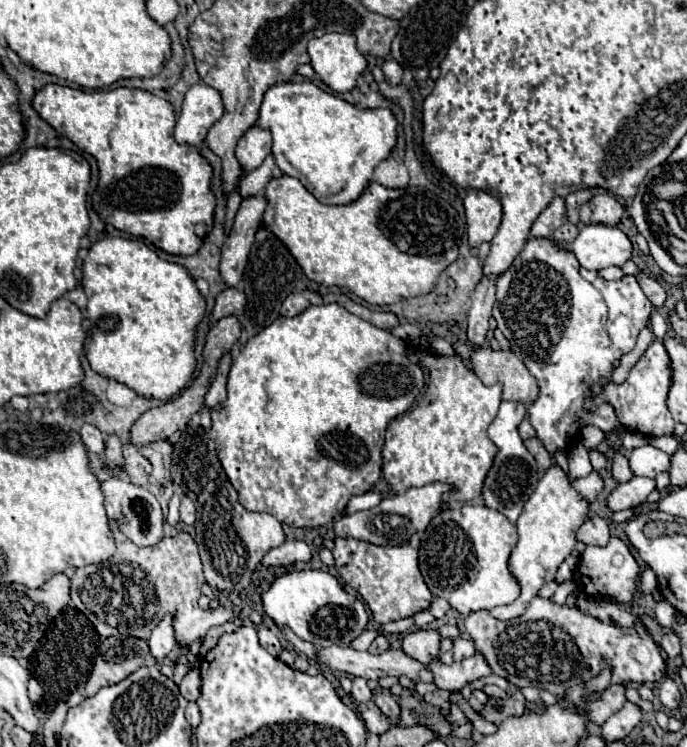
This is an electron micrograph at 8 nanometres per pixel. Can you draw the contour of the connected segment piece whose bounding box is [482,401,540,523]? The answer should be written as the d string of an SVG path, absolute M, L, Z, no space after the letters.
M502 401L496 419L488 427L488 437L498 447L498 453L496 453L494 463L492 463L492 467L490 467L490 471L488 471L486 479L484 479L482 497L484 497L484 503L490 509L500 511L512 523L516 523L518 515L522 513L524 503L528 501L528 497L532 495L532 491L536 489L538 479L540 479L540 471L538 471L536 459L524 447L524 441L518 435L518 423L524 419L524 415L526 415L526 405L514 403L514 401Z

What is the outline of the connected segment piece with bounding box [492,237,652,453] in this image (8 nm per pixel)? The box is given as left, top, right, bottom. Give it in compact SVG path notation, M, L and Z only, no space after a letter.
M528 237L514 263L498 277L492 313L512 351L518 349L518 357L538 379L540 395L528 407L528 419L550 453L570 449L570 441L578 441L584 425L596 425L602 431L614 429L618 419L612 405L602 403L594 411L586 411L584 397L596 383L612 381L614 361L634 349L652 311L636 277L590 281L574 253L559 249L548 237Z

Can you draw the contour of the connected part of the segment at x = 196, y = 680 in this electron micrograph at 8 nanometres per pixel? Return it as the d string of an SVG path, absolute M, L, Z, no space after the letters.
M190 669L188 675L182 679L180 693L188 701L196 701L198 699L198 693L200 693L200 673L198 673L198 669Z

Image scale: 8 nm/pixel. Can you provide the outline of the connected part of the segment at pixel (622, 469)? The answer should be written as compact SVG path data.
M616 453L614 455L614 459L612 459L612 475L620 483L626 483L626 481L630 481L634 477L634 473L630 471L630 465L628 465L626 455L622 455L622 453Z

